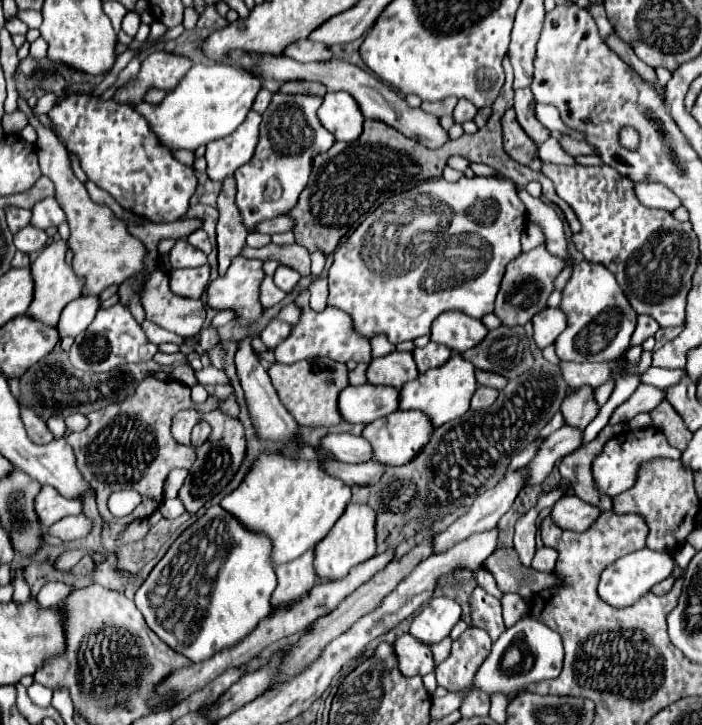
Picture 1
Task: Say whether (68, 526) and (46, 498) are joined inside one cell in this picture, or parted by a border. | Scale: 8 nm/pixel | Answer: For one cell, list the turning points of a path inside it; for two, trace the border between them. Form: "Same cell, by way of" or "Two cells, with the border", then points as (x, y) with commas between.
Two cells, with the border (49, 527), (51, 525), (54, 525), (57, 521), (59, 521), (59, 519), (63, 519), (63, 517), (82, 514)

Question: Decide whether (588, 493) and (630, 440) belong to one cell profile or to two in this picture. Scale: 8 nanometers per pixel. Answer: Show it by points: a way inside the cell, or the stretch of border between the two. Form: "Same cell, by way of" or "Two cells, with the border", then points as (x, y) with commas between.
Two cells, with the border (612, 498), (607, 494), (599, 493), (599, 490), (596, 488), (594, 477), (592, 476), (592, 464), (607, 444), (607, 441), (620, 435), (622, 432)

